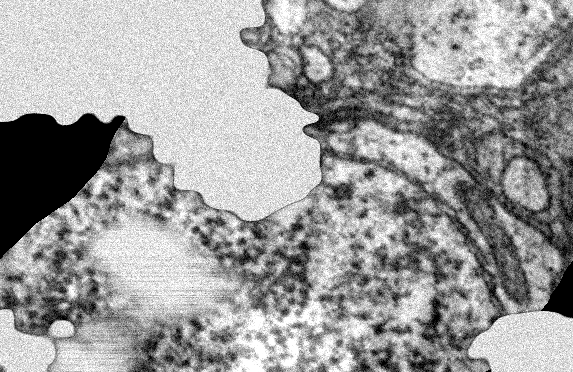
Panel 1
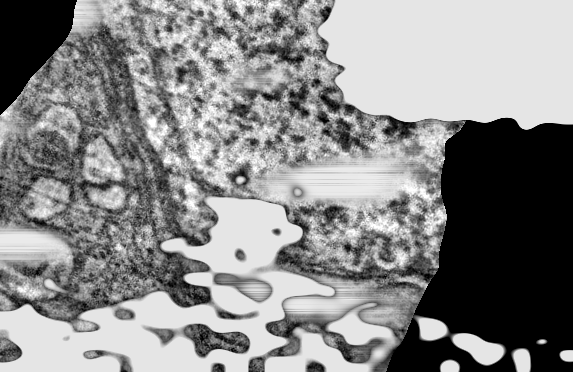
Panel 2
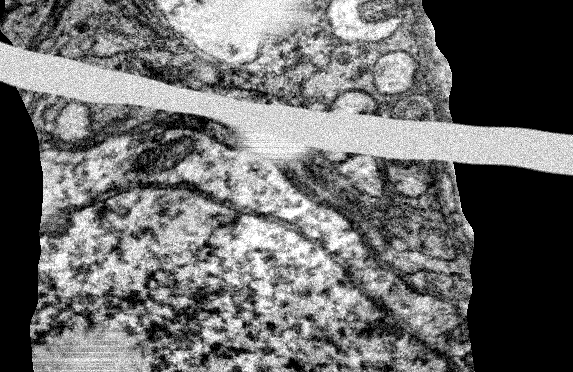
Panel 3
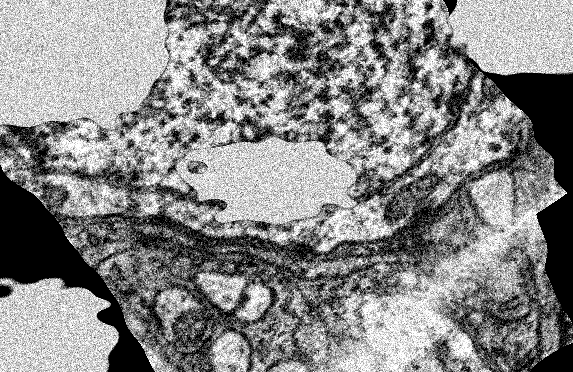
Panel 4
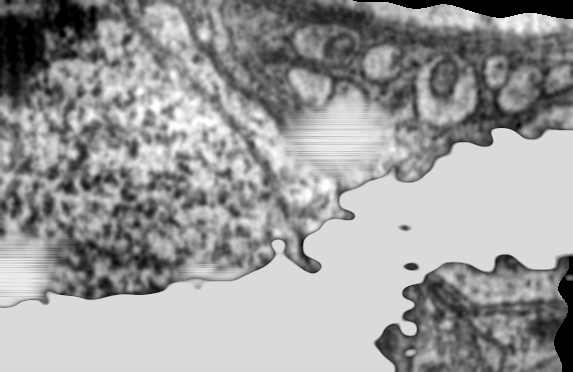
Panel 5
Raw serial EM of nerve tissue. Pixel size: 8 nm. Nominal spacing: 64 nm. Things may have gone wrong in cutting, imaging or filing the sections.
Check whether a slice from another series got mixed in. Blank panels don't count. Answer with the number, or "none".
none

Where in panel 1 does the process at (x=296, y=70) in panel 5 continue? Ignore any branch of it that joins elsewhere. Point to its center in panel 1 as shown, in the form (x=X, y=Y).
(x=283, y=68)

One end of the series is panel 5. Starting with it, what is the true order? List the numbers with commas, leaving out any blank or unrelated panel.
5, 3, 4, 2, 1

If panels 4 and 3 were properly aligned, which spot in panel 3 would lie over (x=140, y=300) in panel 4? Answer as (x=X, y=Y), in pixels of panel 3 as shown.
(x=433, y=204)

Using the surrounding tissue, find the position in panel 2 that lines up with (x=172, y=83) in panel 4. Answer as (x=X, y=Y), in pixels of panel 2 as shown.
(x=251, y=16)

